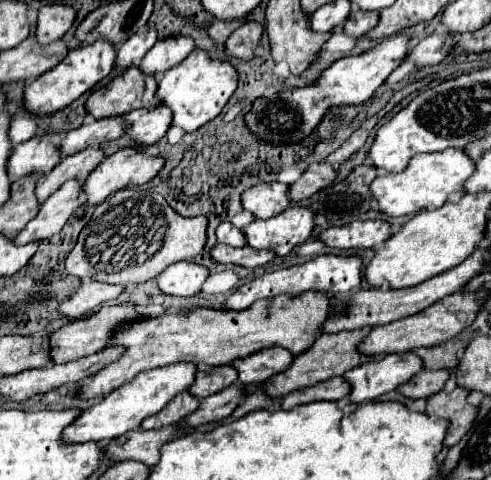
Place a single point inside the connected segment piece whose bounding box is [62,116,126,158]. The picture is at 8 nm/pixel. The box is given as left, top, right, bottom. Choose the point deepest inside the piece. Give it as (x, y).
(93, 134)

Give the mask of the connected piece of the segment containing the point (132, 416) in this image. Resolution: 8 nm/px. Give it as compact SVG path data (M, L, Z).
M168 364L162 368L154 368L150 372L148 370L140 372L130 382L122 384L120 388L104 396L98 404L82 410L80 416L74 420L74 424L64 428L62 442L64 444L104 442L118 438L130 430L138 430L144 418L160 412L166 406L166 402L170 402L178 392L184 392L190 386L190 382L194 382L194 372L196 372L194 364Z

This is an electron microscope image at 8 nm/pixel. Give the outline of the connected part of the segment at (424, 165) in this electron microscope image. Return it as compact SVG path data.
M462 150L422 154L422 156L414 156L408 162L408 166L398 174L378 174L374 178L374 182L370 184L370 190L372 190L374 198L378 200L378 210L380 212L384 212L386 216L406 216L406 214L414 214L414 212L420 212L420 210L434 210L434 208L442 206L448 200L450 194L462 192L462 184L472 172L474 172L474 162Z

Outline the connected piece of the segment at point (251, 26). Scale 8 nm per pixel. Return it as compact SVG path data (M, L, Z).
M246 22L242 24L226 42L226 54L236 56L242 60L254 58L254 48L262 36L262 24L260 22Z

